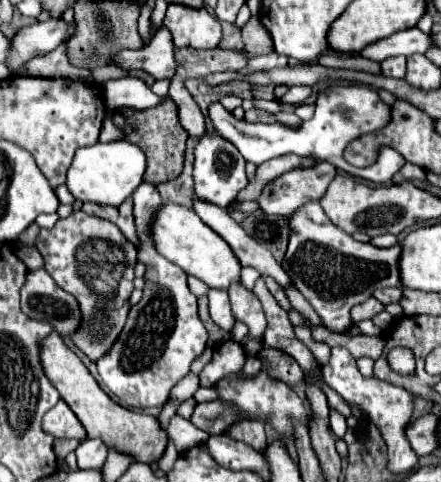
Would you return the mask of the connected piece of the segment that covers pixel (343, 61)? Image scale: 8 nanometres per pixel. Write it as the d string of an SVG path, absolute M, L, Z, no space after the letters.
M328 54L320 56L318 63L324 67L335 69L351 69L357 71L366 71L381 75L380 64L368 59L353 56L340 56L336 54Z

